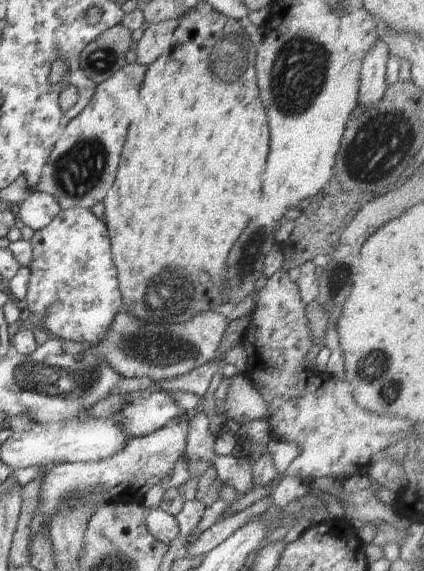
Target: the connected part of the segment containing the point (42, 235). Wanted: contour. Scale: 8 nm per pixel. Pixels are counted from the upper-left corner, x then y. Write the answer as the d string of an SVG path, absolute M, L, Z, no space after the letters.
M84 208L63 210L44 229L35 232L29 243L33 258L29 265L31 278L24 300L32 318L52 337L85 345L100 342L108 333L116 314L124 310L104 221L97 220L90 210Z

